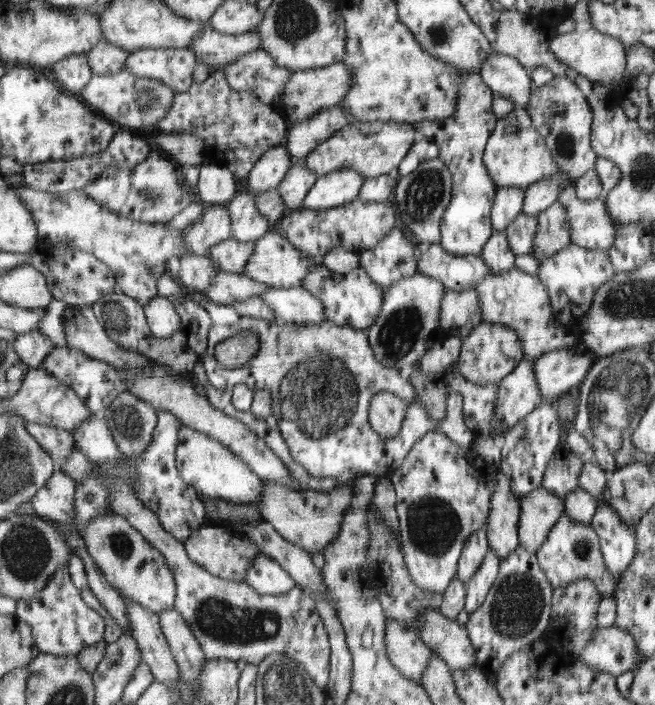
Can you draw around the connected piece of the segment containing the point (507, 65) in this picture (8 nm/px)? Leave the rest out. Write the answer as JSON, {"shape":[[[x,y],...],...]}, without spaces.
{"shape":[[[492,52],[487,55],[478,74],[495,94],[510,100],[515,106],[524,108],[528,104],[533,82],[516,58]]]}

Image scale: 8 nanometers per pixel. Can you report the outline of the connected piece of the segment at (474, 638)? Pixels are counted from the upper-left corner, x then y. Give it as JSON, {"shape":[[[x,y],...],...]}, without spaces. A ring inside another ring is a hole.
{"shape":[[[518,546],[517,550],[500,560],[498,576],[486,595],[485,602],[470,615],[465,626],[476,652],[474,667],[485,674],[490,686],[496,687],[496,672],[502,668],[502,662],[512,652],[525,648],[543,636],[546,627],[551,625],[554,590],[538,564],[536,553],[527,552]]]}

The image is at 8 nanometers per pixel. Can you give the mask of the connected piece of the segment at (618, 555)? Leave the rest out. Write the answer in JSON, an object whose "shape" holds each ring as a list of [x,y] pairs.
{"shape":[[[604,504],[596,510],[590,525],[598,536],[606,570],[614,576],[616,585],[636,556],[634,527],[621,524],[618,514]]]}

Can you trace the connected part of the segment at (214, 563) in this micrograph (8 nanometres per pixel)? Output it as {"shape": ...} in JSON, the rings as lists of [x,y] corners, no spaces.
{"shape":[[[205,524],[200,526],[184,543],[186,555],[204,570],[224,579],[244,582],[246,569],[252,567],[252,561],[260,554],[256,544],[249,539],[229,534],[222,525]]]}

